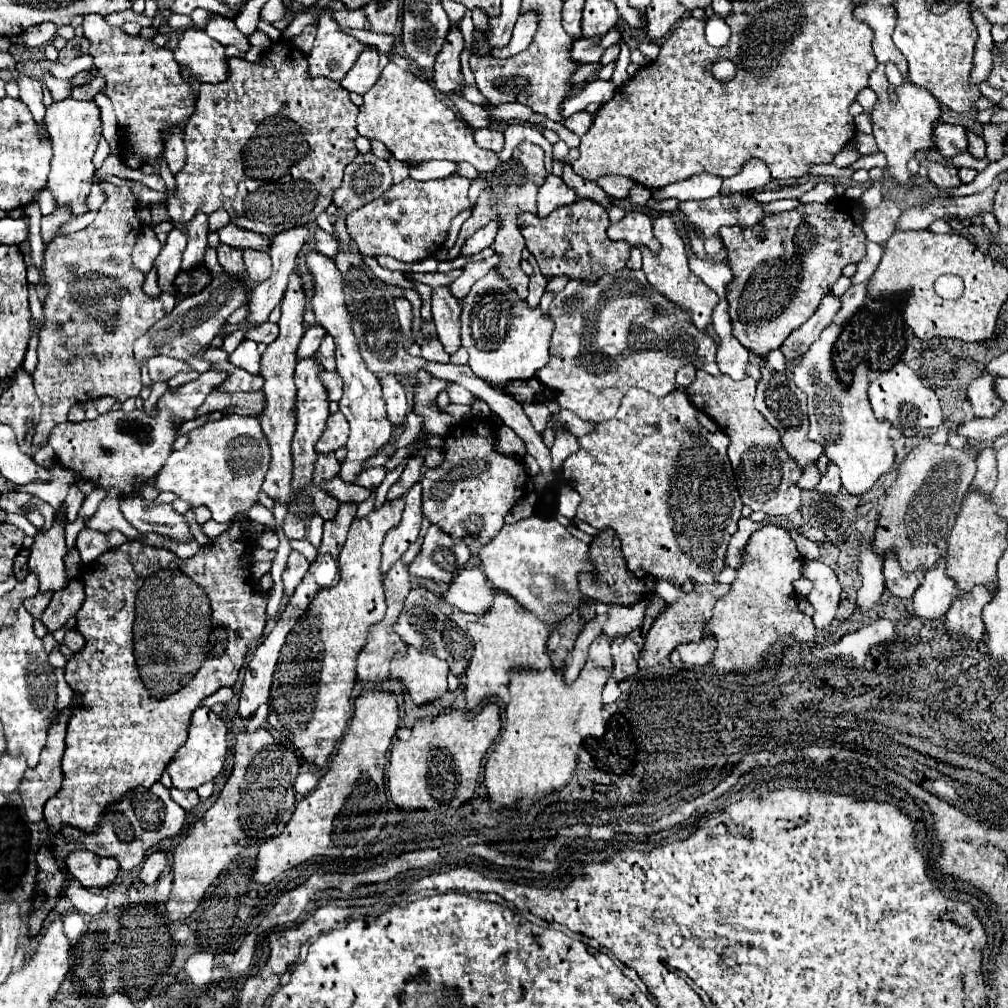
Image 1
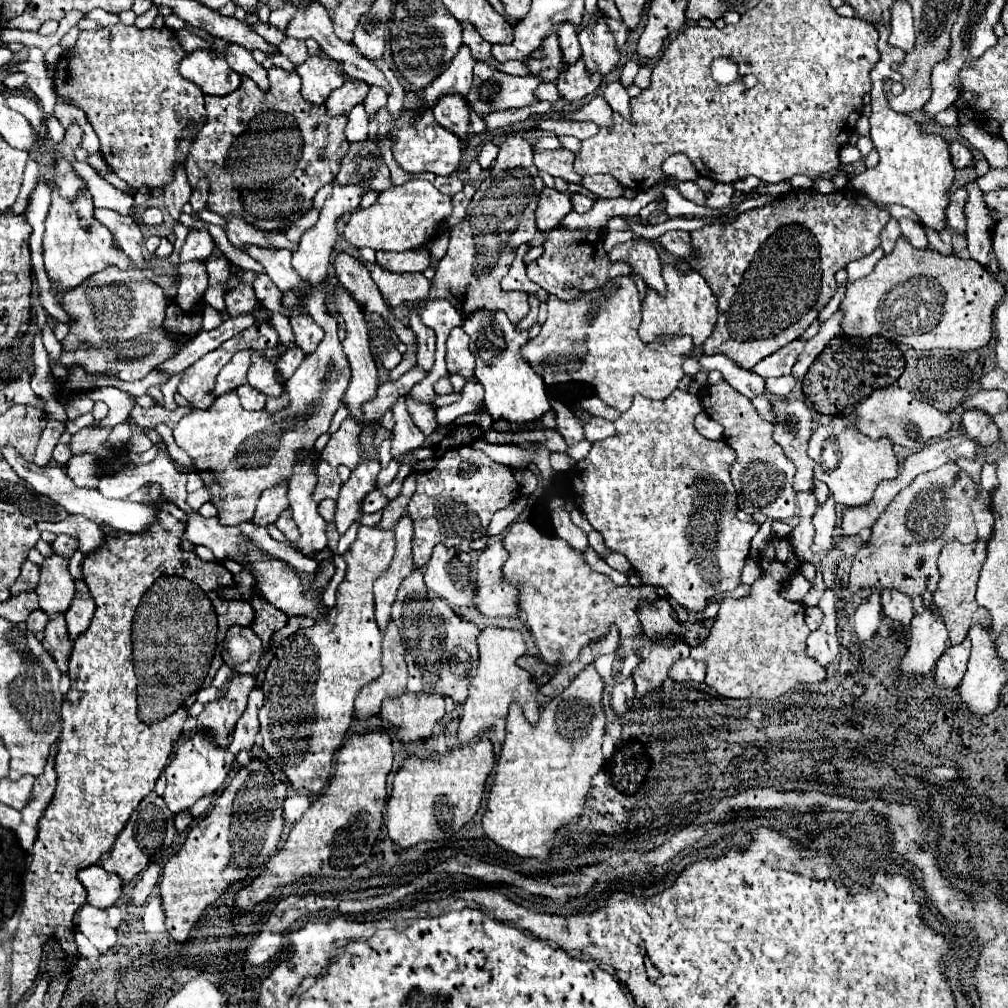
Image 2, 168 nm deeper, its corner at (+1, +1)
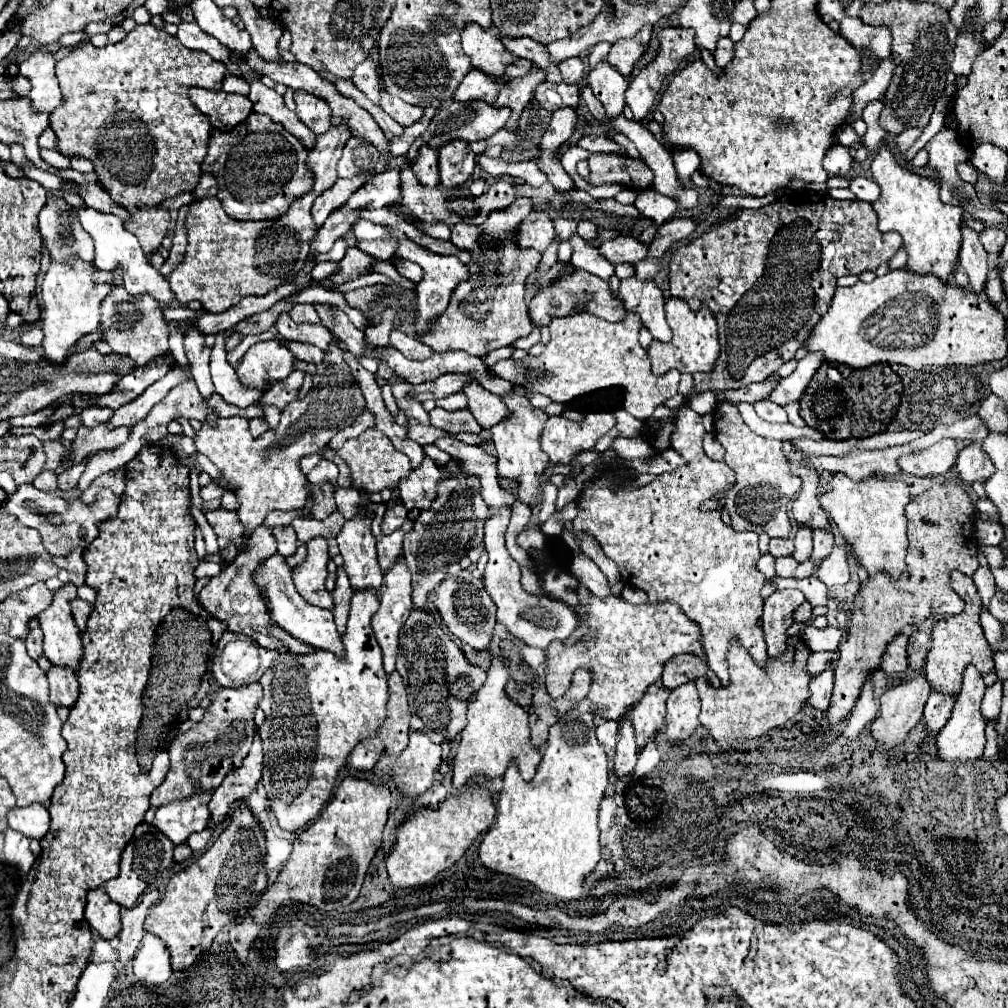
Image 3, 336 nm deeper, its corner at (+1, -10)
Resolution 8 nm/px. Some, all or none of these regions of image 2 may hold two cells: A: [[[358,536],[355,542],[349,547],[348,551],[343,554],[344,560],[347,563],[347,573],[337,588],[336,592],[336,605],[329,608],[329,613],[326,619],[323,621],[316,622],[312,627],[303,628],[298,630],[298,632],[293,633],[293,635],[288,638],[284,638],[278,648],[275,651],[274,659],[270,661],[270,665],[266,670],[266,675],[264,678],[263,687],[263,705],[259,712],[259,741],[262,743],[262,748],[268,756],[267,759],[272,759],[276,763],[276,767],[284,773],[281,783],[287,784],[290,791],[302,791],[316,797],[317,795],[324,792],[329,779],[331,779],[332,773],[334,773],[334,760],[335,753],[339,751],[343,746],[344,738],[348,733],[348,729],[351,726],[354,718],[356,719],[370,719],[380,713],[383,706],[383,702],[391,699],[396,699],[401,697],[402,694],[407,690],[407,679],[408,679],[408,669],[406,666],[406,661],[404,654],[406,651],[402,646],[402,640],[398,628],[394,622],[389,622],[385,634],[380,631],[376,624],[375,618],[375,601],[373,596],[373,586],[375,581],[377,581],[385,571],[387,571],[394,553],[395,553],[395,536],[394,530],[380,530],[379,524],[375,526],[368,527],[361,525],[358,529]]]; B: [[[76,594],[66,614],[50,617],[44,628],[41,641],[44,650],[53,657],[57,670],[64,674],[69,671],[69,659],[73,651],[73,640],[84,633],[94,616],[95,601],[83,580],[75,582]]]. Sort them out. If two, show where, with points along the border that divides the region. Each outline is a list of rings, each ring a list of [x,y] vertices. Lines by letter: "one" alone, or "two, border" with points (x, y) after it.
A: two, border (383, 634), (380, 657), (382, 672), (378, 678), (358, 692), (354, 701), (355, 717)
B: two, border (65, 614), (66, 630), (72, 640)

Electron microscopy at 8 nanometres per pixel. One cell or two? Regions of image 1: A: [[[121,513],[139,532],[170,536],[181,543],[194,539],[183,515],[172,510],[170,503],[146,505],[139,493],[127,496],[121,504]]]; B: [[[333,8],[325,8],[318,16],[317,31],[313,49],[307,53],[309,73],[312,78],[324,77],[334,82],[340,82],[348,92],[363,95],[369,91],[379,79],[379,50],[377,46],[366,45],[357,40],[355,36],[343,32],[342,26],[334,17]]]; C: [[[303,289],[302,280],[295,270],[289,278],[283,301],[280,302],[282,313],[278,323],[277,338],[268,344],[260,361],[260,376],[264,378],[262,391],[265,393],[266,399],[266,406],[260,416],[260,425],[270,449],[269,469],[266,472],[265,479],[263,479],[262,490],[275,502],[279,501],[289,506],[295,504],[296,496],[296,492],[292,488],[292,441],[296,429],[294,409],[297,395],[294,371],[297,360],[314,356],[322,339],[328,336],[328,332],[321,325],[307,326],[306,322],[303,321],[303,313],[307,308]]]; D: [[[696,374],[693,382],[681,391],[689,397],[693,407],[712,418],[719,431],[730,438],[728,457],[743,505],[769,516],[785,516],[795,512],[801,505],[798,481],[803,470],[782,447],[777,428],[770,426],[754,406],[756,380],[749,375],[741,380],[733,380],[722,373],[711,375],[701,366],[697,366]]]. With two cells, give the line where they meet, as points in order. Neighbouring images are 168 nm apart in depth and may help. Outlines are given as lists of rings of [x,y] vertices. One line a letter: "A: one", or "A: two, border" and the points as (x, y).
A: one
B: two, border (366, 45), (352, 64), (340, 82)
C: two, border (307, 326), (296, 348), (295, 353), (298, 358)
D: one

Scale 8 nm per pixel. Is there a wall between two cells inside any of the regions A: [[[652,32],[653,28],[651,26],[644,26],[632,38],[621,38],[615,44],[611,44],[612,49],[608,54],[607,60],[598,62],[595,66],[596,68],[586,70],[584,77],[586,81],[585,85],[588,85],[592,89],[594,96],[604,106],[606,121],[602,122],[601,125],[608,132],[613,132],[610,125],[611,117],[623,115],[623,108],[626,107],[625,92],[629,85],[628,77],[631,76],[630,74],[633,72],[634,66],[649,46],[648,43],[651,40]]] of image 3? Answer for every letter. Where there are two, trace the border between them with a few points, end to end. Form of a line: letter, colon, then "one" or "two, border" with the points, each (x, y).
A: two, border (607, 59), (620, 73), (627, 77)

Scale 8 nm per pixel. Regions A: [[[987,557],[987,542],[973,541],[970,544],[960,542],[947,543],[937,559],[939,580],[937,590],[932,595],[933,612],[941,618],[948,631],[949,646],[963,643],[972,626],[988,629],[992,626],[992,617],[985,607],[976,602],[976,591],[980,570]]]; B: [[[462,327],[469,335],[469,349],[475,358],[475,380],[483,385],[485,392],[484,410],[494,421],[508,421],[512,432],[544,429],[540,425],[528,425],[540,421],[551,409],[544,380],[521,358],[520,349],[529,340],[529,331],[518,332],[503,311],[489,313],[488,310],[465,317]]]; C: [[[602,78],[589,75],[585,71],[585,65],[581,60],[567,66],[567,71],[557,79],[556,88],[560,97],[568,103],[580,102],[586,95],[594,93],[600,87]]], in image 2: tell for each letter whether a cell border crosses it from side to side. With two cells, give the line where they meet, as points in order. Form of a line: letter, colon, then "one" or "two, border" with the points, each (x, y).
A: one
B: one
C: one

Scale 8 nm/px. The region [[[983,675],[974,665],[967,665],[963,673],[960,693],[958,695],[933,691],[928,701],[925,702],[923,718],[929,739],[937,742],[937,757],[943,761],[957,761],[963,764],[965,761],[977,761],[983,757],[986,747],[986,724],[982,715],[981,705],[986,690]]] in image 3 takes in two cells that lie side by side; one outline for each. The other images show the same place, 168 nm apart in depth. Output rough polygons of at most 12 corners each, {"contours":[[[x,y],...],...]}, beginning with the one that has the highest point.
{"contours":[[[967,665],[952,715],[935,736],[941,760],[977,761],[987,741],[986,687]],[[930,693],[921,718],[930,740],[950,719],[957,695]]]}

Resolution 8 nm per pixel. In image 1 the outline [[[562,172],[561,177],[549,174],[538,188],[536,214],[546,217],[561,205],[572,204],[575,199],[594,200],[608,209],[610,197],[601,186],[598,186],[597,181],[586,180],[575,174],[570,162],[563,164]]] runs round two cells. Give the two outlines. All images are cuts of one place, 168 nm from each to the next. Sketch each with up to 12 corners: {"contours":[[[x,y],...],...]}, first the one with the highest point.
{"contours":[[[572,163],[563,164],[565,184],[576,192],[576,199],[597,201],[610,206],[607,192],[597,181],[581,178],[573,172]],[[555,174],[538,188],[540,217],[576,199],[574,188]]]}

